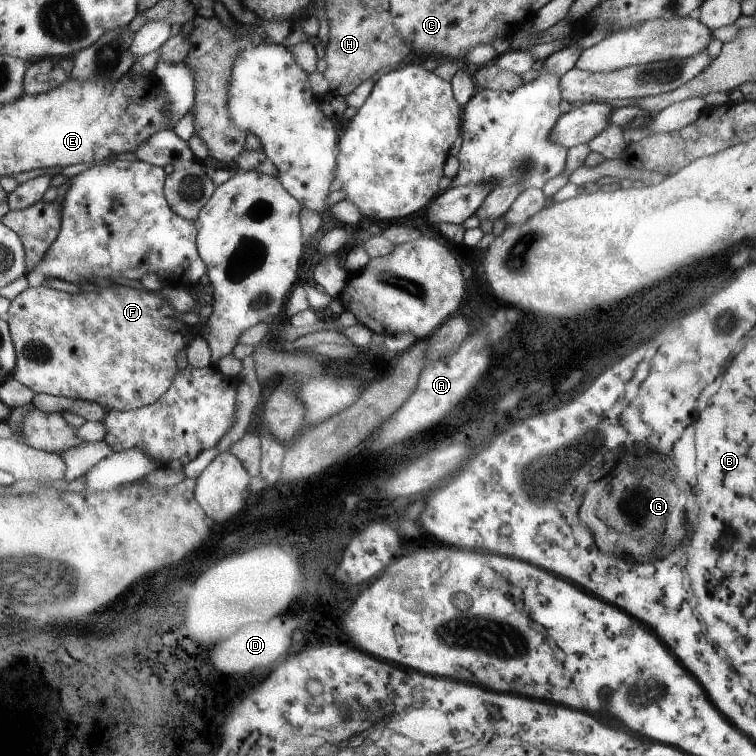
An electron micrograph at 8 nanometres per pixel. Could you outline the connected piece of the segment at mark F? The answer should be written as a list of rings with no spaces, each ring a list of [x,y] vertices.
[[[111,285],[107,288],[98,288],[98,292],[80,293],[75,289],[59,291],[48,286],[41,288],[26,288],[22,293],[12,300],[12,306],[2,318],[9,324],[12,338],[17,350],[17,367],[12,375],[21,384],[31,388],[33,392],[39,394],[49,394],[69,399],[90,401],[104,408],[113,408],[113,410],[132,410],[142,408],[152,404],[165,393],[172,385],[172,379],[177,373],[177,364],[175,358],[177,354],[189,345],[192,341],[192,334],[188,331],[188,326],[179,320],[179,312],[175,312],[163,298],[149,291],[137,290],[137,288],[128,288],[127,286]]]

